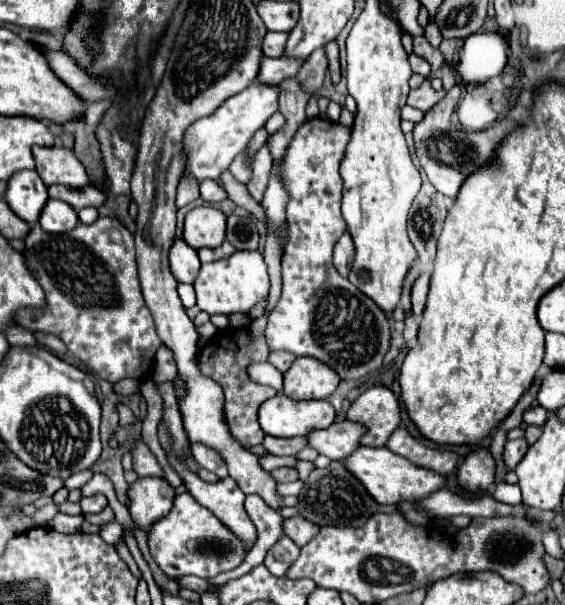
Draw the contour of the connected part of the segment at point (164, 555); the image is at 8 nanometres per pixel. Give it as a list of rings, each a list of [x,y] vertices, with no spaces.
[[[189,492],[177,494],[171,512],[153,524],[149,532],[149,550],[159,568],[169,576],[193,574],[199,578],[215,578],[221,572],[237,568],[249,548],[239,540],[211,510],[203,508]]]

